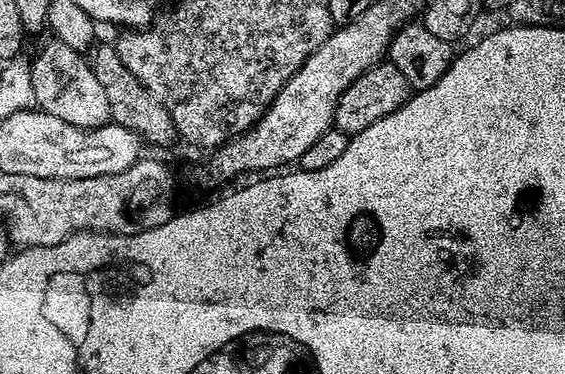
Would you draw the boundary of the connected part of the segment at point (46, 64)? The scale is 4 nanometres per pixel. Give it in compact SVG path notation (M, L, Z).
M51 40L33 59L32 85L35 88L37 109L57 116L81 130L95 130L110 122L108 100L104 88L96 81L96 72L90 67L83 53L73 51L59 40Z

